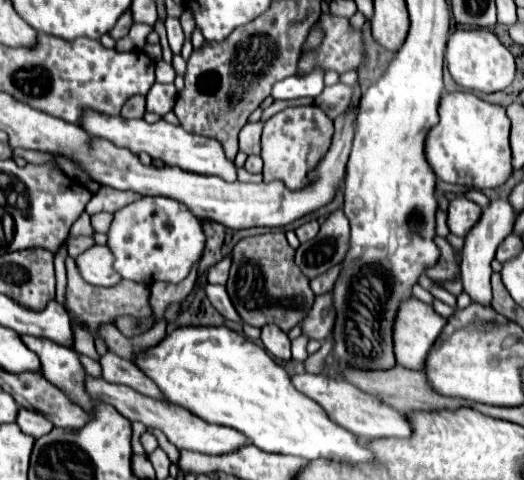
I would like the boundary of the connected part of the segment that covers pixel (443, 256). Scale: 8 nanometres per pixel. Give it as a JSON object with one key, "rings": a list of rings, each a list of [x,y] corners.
{"rings":[[[436,237],[434,243],[440,249],[440,259],[436,261],[434,267],[428,267],[424,273],[432,279],[432,281],[446,281],[446,279],[454,279],[458,273],[458,263],[456,263],[456,251],[450,247],[450,243],[444,237]]]}

